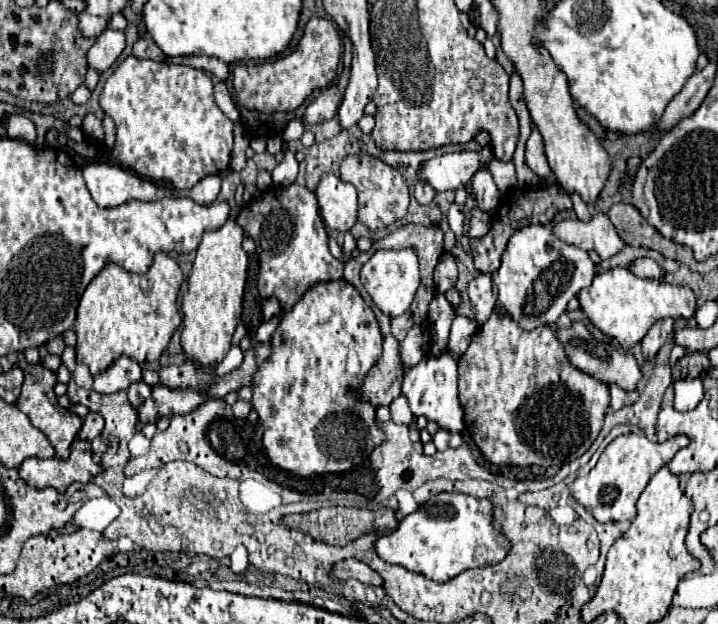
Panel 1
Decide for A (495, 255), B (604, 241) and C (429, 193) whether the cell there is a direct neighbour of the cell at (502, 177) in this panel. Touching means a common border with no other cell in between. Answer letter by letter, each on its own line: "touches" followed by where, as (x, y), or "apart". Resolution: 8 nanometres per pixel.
A: touches (509, 189)
B: apart
C: apart

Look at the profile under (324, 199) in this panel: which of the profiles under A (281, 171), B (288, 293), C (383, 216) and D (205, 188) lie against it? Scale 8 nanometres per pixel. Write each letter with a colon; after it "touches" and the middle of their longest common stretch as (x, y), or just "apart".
A: apart
B: touches (319, 211)
C: touches (356, 192)
D: apart

